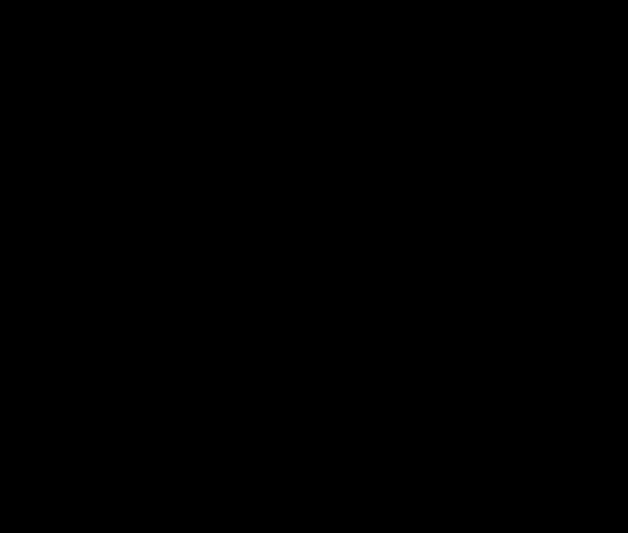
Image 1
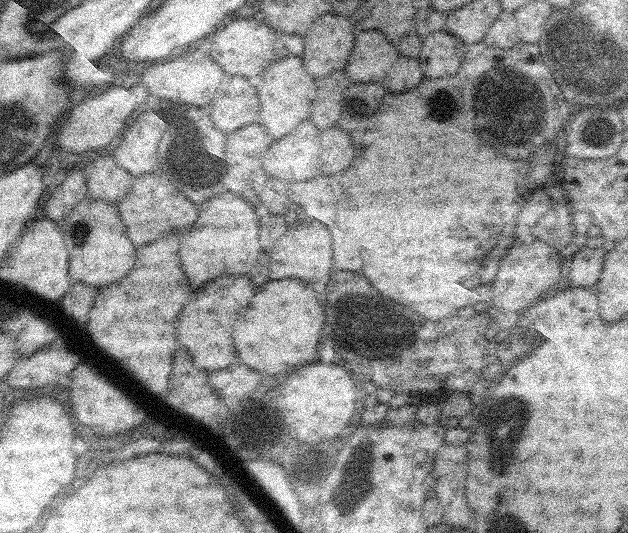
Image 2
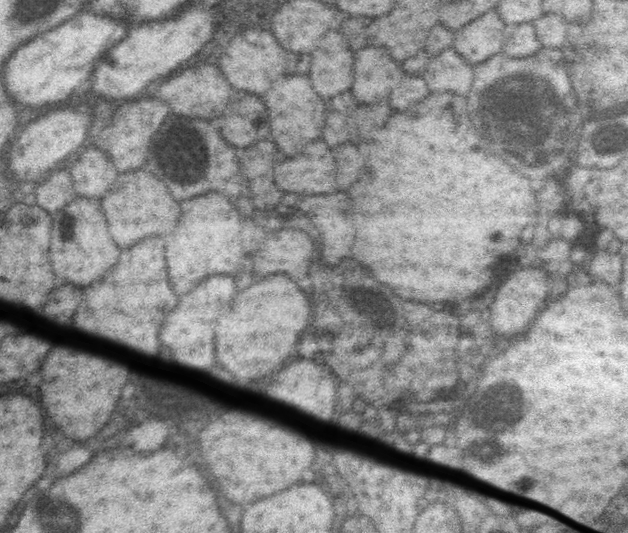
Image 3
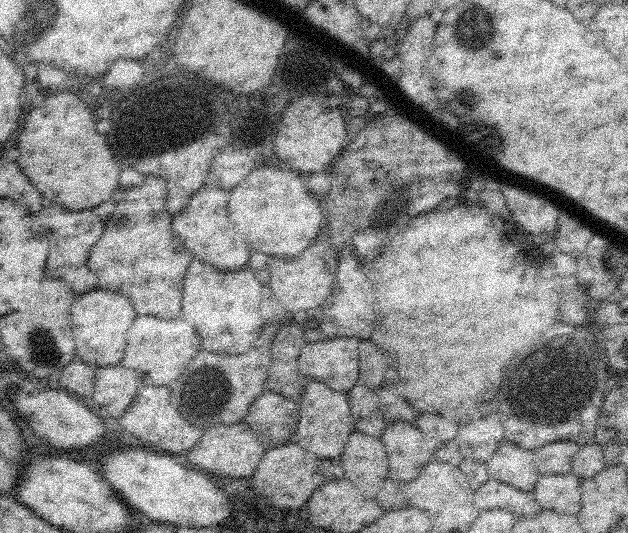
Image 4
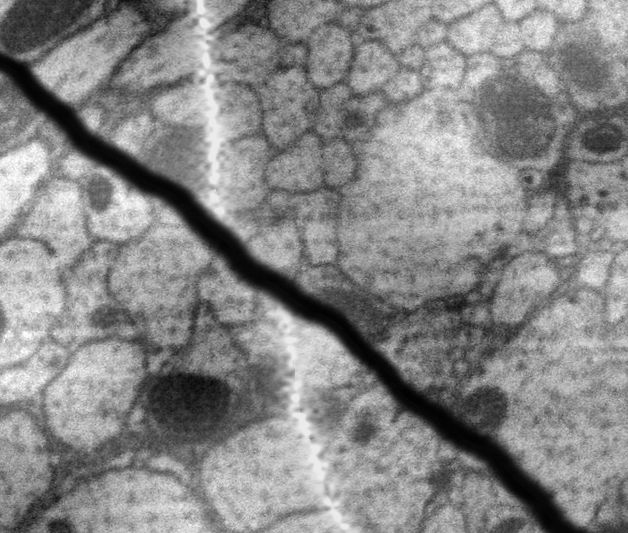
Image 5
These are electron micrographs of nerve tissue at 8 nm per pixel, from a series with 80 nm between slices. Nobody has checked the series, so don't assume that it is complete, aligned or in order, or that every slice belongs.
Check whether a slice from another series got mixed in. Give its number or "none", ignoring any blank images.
none

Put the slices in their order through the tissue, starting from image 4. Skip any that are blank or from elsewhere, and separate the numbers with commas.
4, 3, 5, 2

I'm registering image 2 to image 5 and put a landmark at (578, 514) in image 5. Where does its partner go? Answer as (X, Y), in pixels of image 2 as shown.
(608, 513)

